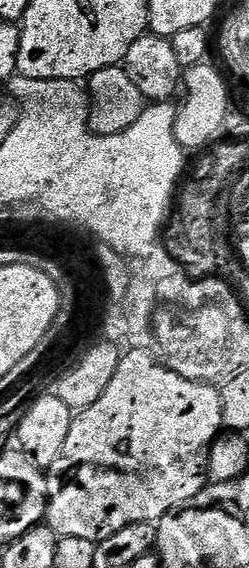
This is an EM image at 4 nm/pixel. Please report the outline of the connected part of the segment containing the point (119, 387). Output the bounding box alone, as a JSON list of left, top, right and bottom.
[45,349,223,543]

